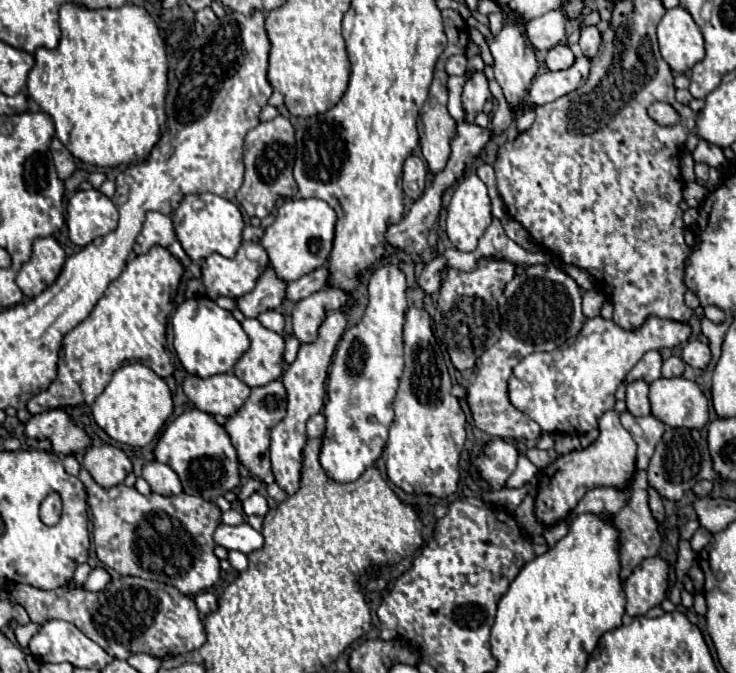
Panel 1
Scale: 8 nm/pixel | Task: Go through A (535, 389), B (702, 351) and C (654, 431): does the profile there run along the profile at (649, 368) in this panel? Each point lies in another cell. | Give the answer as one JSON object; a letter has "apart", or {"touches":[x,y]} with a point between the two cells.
{"A":{"touches":[639,360]},"B":"apart","C":"apart"}

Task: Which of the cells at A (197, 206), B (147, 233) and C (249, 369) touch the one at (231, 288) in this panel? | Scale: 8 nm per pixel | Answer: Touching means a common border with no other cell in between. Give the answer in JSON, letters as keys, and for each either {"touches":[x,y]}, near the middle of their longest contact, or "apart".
{"A":{"touches":[222,255]},"B":"apart","C":"apart"}

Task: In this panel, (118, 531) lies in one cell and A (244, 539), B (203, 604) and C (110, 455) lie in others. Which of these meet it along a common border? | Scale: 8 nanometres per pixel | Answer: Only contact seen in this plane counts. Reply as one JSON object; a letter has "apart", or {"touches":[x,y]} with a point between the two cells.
{"A":{"touches":[214,533]},"B":{"touches":[200,591]},"C":{"touches":[96,481]}}

